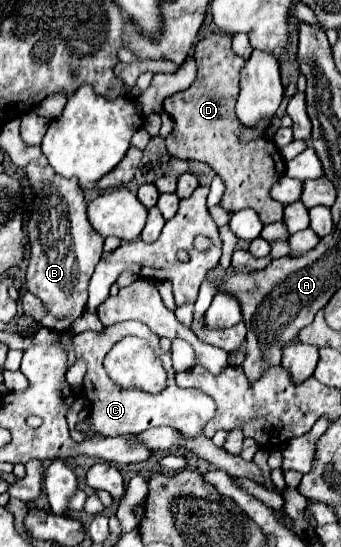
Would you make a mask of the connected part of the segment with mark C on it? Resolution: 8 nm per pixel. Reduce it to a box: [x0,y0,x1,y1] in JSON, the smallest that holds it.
[70,320,214,436]

